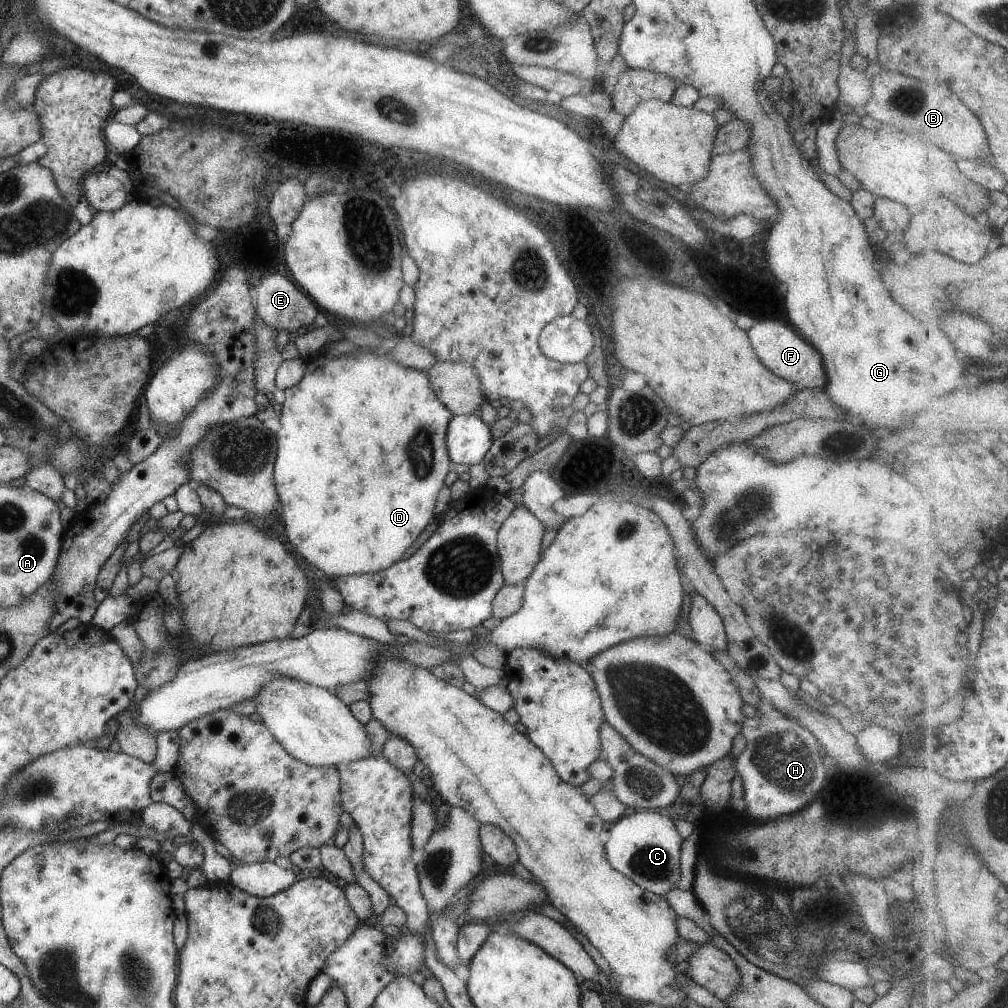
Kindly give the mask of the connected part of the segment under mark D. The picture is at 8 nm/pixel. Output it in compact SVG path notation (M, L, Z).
M361 347L360 350L354 350L338 358L328 358L322 353L312 352L307 357L307 371L304 373L304 378L293 387L287 388L285 392L286 400L279 418L281 428L277 432L274 488L280 498L279 510L283 522L286 522L285 530L288 532L290 542L310 564L314 564L313 569L322 570L328 576L336 576L336 578L364 576L364 574L388 570L389 566L404 556L406 548L416 540L416 536L422 534L422 530L430 524L430 520L434 519L436 496L444 486L444 479L454 464L446 446L446 428L453 416L452 412L438 400L426 372L404 368L401 364L390 360L388 354L368 347Z

